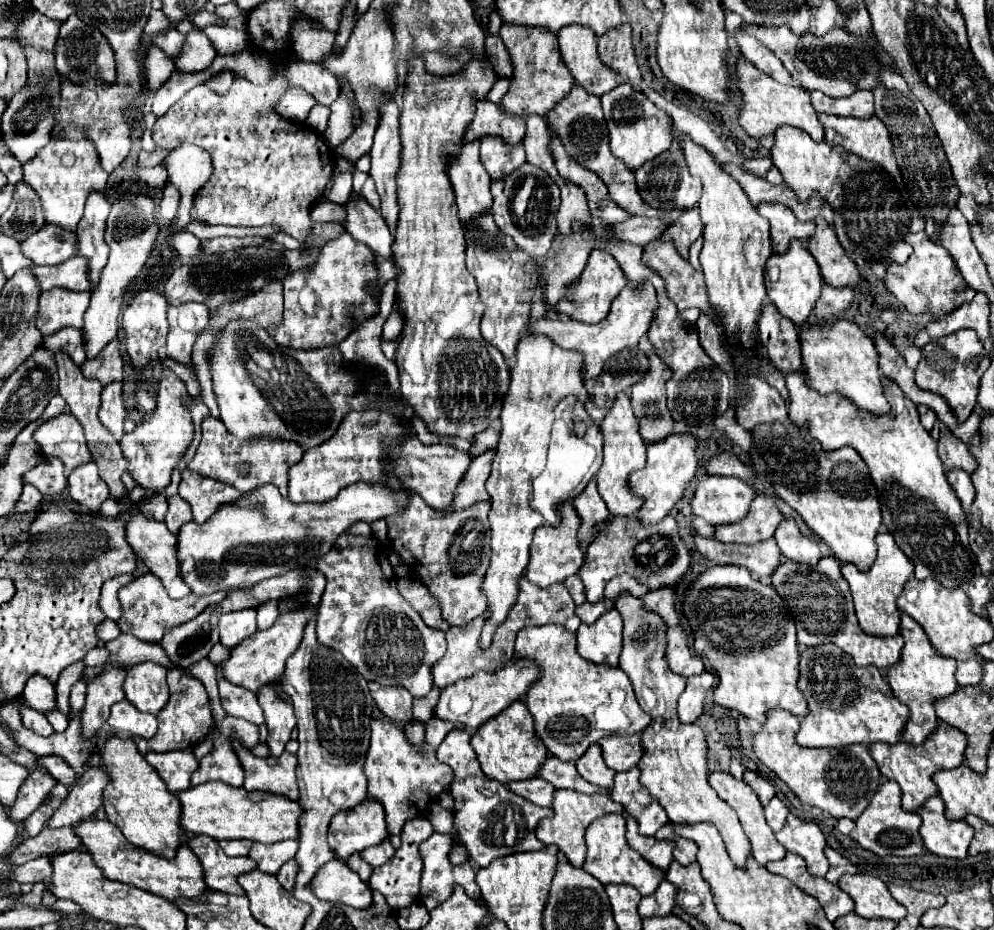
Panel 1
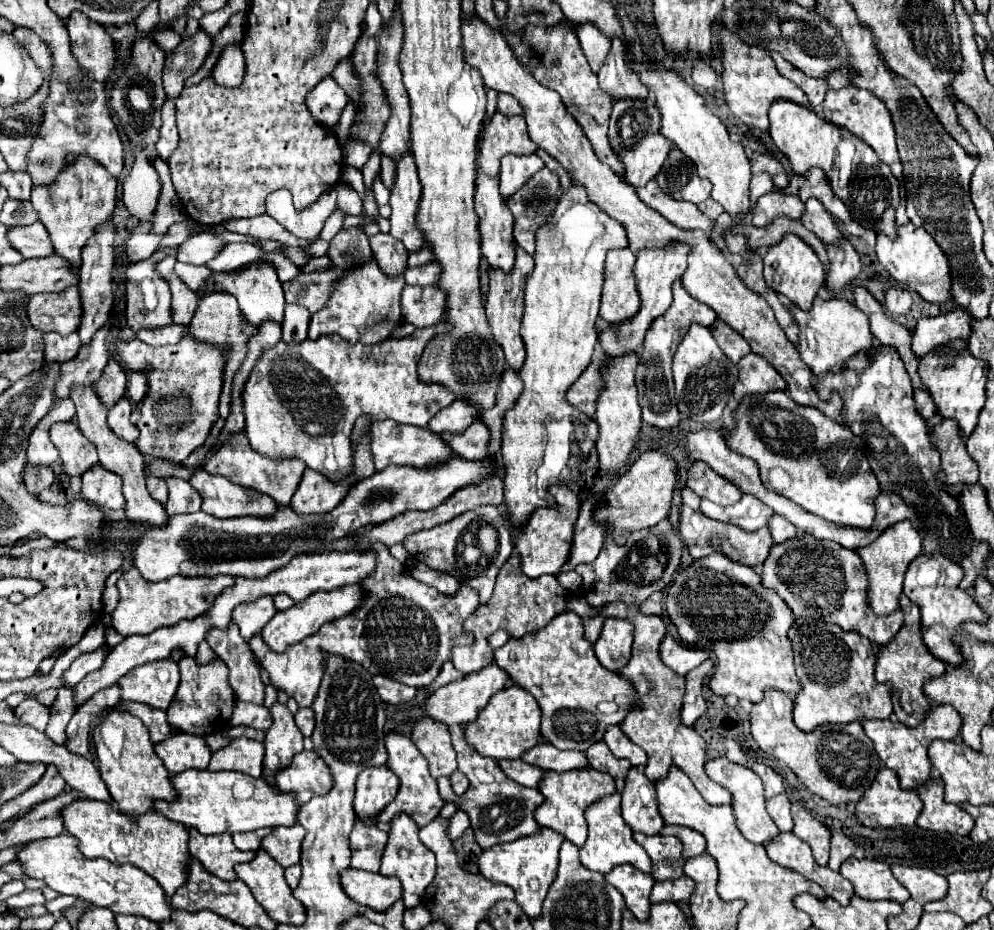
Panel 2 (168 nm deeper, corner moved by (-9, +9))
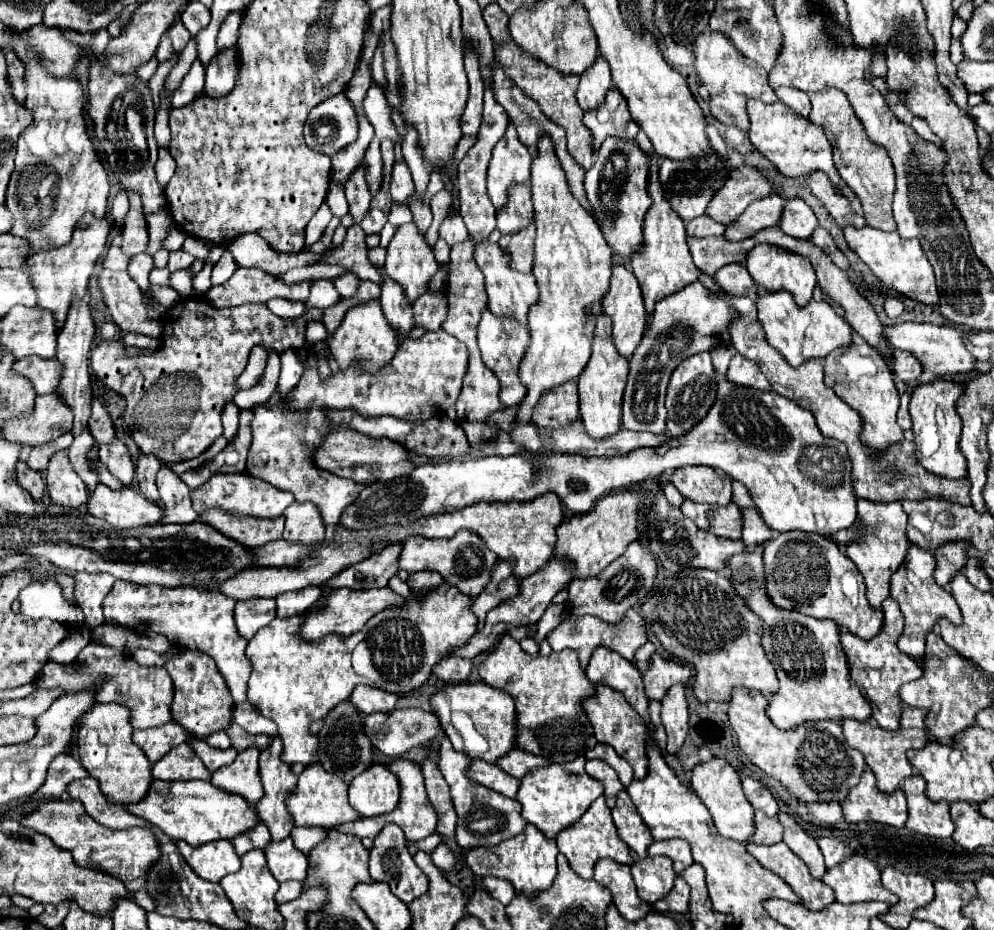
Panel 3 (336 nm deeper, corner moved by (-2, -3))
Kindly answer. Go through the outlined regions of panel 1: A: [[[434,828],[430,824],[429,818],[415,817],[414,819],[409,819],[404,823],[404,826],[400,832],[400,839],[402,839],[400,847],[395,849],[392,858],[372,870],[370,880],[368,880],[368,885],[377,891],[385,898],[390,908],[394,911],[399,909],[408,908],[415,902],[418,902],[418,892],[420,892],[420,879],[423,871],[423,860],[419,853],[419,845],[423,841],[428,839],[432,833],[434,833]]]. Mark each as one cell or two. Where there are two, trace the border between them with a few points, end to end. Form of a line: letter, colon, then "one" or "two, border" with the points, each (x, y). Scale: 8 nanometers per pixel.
A: one

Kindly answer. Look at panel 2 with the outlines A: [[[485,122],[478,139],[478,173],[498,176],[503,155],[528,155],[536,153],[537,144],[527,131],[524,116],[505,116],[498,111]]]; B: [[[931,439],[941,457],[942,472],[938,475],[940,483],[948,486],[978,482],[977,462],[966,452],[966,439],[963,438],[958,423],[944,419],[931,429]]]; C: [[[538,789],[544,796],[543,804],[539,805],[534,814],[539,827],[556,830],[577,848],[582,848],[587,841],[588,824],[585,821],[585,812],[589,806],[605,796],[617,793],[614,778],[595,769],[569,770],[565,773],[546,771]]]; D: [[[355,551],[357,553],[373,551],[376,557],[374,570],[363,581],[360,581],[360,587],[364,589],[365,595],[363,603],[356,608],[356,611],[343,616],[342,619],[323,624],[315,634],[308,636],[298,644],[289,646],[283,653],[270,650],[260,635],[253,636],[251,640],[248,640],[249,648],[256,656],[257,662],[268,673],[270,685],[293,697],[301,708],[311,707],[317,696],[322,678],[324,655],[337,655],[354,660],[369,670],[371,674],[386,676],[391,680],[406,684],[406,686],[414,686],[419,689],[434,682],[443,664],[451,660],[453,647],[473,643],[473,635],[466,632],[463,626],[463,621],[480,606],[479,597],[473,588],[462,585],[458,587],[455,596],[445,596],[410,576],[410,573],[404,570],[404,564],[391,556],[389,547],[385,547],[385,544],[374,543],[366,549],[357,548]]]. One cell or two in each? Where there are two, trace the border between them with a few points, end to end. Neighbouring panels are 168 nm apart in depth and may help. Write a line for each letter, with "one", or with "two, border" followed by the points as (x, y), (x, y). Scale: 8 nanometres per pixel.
A: one
B: one
C: one
D: one

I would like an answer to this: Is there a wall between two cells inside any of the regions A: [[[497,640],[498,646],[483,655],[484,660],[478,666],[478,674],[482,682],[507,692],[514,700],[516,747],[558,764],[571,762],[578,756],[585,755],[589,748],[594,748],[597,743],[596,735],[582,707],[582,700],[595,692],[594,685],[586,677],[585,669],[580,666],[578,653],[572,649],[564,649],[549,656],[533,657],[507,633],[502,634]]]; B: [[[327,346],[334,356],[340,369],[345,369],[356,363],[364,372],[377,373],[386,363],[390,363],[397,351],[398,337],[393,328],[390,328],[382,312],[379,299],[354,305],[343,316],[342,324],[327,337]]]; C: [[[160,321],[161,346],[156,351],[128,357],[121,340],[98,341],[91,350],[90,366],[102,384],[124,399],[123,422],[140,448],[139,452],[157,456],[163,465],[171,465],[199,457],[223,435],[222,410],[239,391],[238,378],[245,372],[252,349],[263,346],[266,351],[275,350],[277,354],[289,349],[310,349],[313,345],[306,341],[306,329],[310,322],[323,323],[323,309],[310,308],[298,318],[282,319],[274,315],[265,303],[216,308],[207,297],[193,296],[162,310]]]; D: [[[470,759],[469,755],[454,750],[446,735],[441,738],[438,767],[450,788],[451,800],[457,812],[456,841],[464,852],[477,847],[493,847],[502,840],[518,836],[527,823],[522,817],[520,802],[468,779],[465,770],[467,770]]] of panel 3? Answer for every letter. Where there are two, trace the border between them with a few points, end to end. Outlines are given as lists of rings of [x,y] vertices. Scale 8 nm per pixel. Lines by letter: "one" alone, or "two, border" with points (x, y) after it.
A: one
B: one
C: one
D: one

